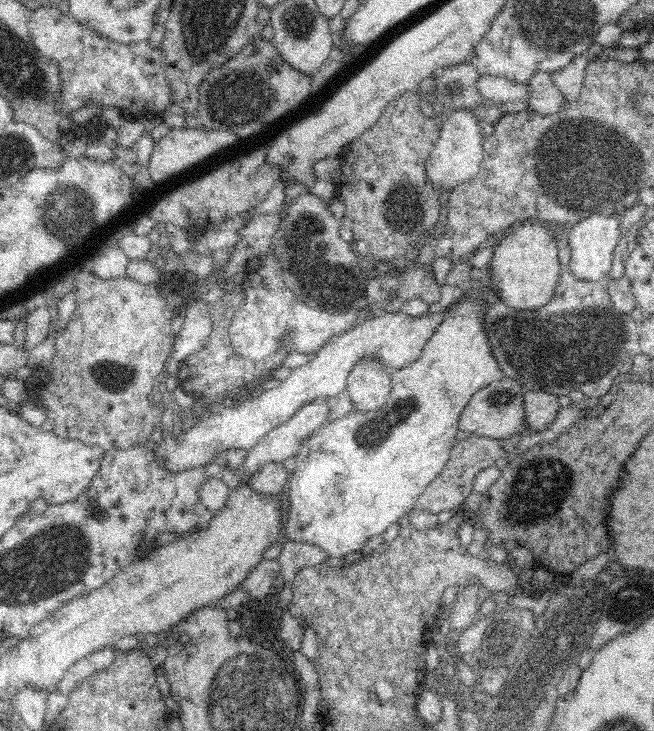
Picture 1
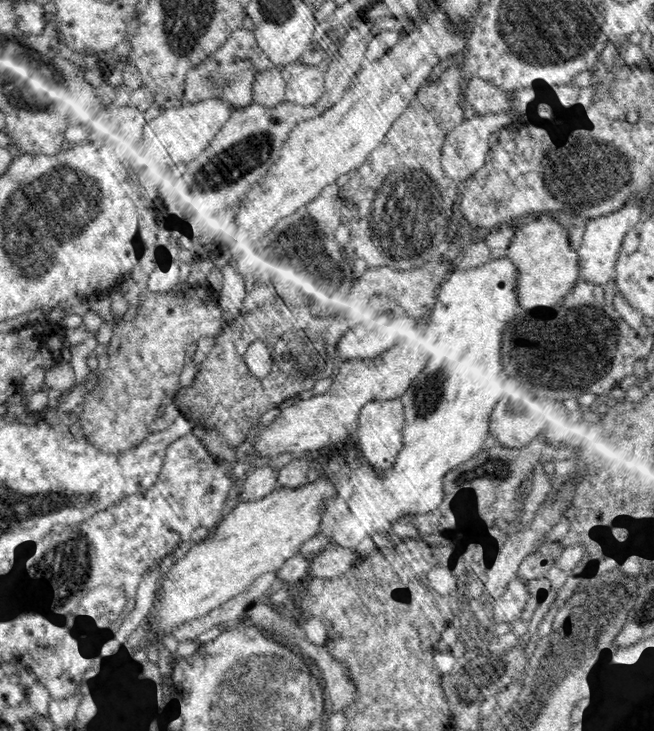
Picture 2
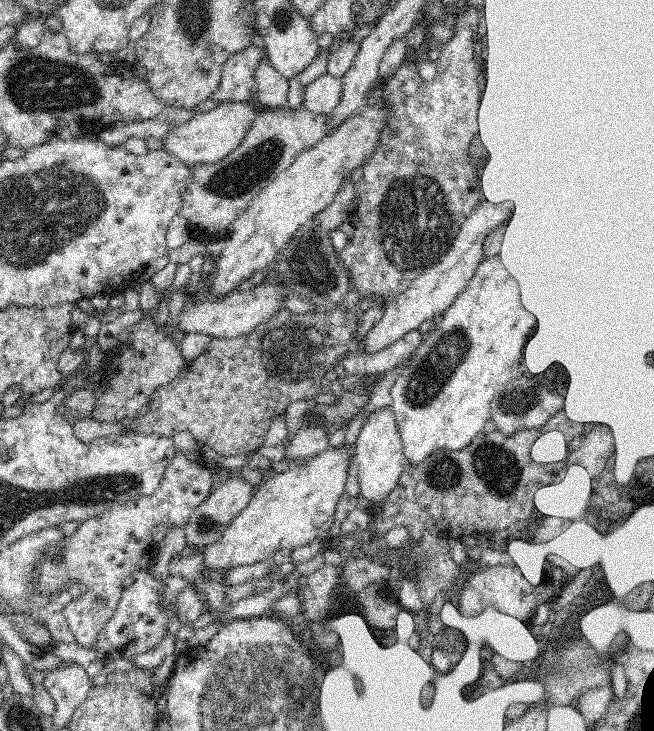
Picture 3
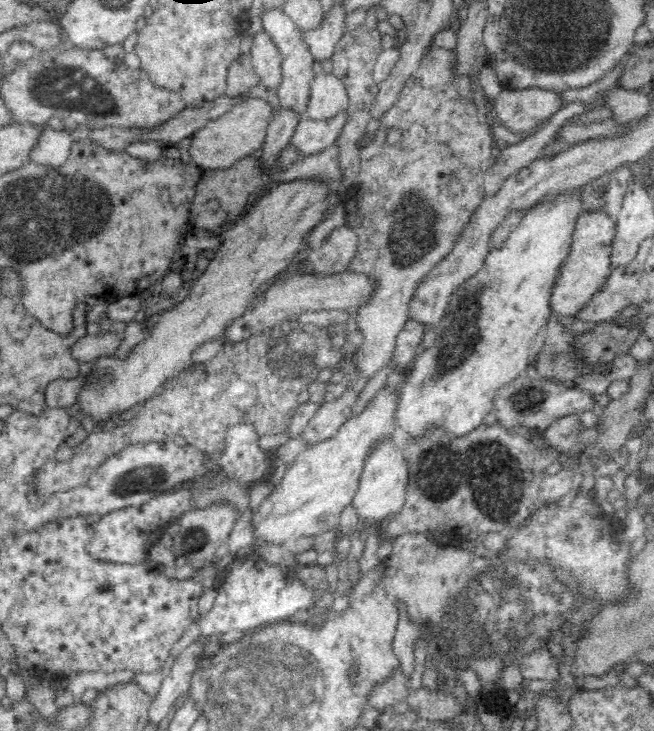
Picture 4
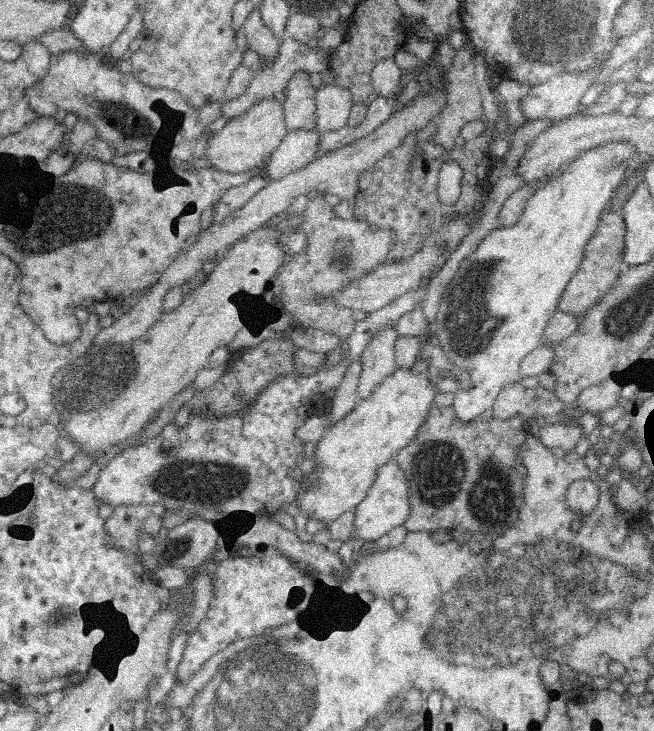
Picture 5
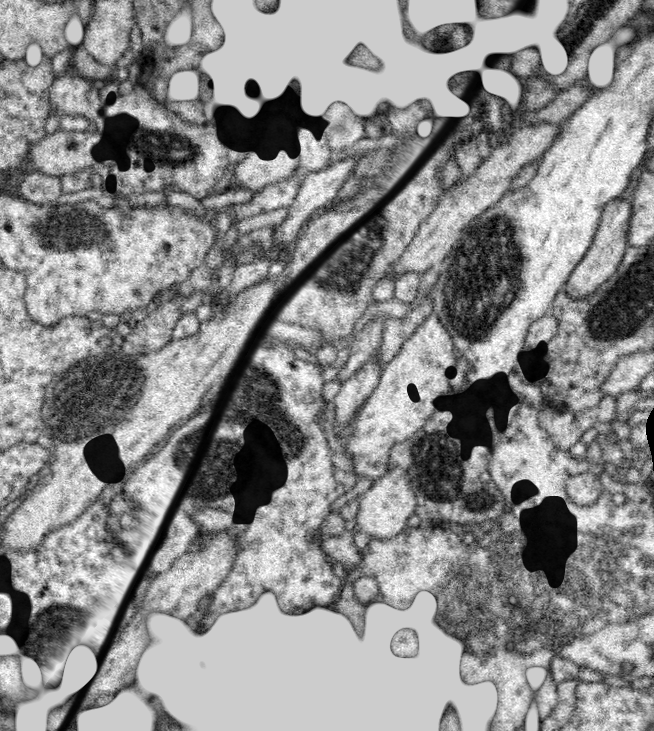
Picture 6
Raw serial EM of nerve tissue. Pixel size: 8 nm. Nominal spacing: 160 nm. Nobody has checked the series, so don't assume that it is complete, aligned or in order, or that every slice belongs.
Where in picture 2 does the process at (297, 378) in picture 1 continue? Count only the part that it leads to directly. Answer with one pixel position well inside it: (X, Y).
(315, 425)

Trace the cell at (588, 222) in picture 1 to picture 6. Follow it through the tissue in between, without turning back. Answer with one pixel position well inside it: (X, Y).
(653, 204)

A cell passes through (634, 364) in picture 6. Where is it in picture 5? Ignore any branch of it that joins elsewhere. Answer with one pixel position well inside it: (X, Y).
(600, 398)

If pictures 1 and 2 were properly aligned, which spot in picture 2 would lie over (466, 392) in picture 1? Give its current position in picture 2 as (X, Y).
(479, 403)

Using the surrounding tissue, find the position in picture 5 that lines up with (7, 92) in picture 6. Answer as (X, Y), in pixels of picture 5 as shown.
(7, 82)

